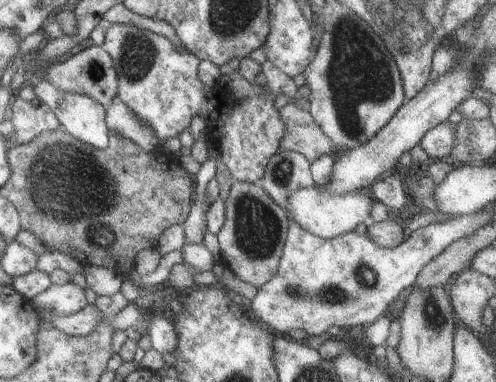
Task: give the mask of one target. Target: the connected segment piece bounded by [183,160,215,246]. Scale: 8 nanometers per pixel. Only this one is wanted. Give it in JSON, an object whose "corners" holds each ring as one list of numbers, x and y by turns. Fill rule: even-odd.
{"corners":[[207,160,203,164,203,170,195,176,195,184,197,184,197,196,195,196,195,204,193,204,193,212,187,218,187,222,183,224,187,230,187,244,183,246,191,246,191,244,203,244,205,232,209,232,209,208,211,208,211,196,209,196,209,184,215,178,215,160]]}

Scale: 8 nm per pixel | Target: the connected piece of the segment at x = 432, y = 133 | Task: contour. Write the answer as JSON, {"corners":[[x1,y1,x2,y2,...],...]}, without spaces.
{"corners":[[451,122,437,124,419,140,419,146,425,150,429,160,449,160,455,146,455,126]]}

